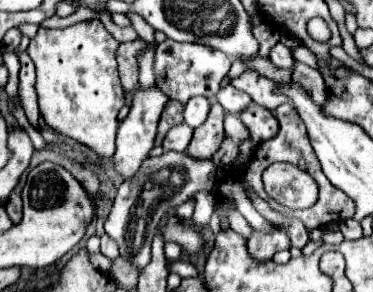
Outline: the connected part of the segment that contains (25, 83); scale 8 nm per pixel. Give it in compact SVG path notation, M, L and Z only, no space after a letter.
M18 52L18 58L20 58L20 98L22 98L22 106L24 106L24 112L31 125L35 128L38 124L40 126L40 112L38 112L38 104L36 104L36 92L34 92L34 80L36 80L36 74L34 74L34 62L30 60L28 52Z

